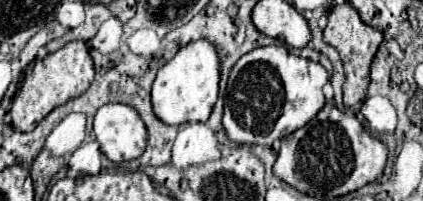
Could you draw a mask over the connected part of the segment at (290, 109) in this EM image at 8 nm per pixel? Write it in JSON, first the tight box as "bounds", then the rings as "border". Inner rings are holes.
{"bounds":[224,47,328,145],"border":[[[258,47],[242,55],[234,65],[224,103],[224,131],[240,145],[272,145],[296,129],[304,127],[324,107],[322,87],[328,83],[328,71],[310,59],[292,55],[286,47]]]}

